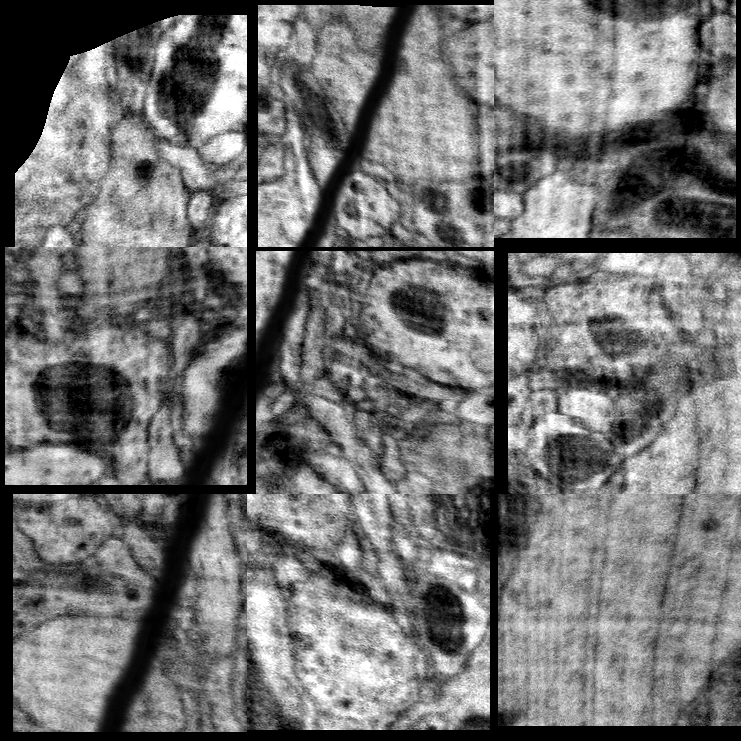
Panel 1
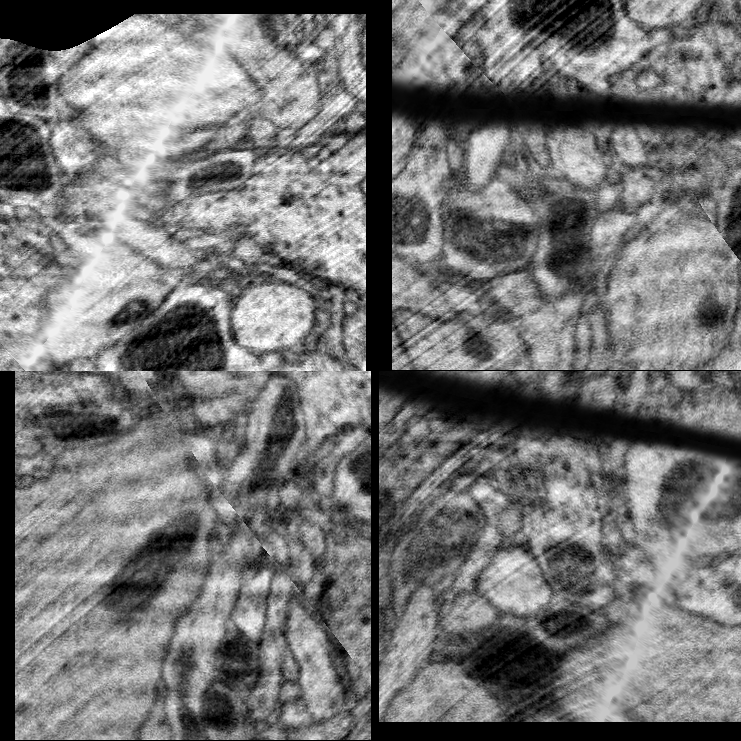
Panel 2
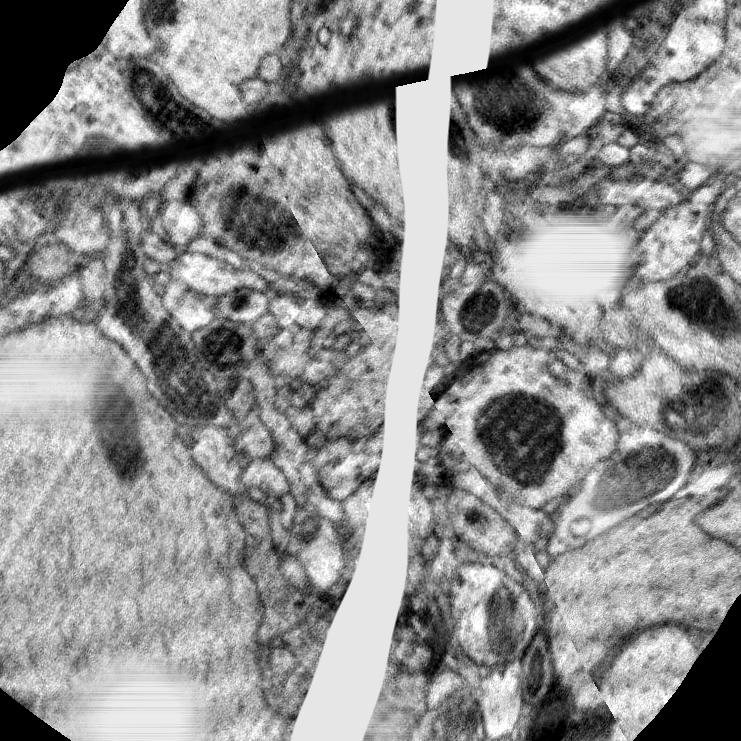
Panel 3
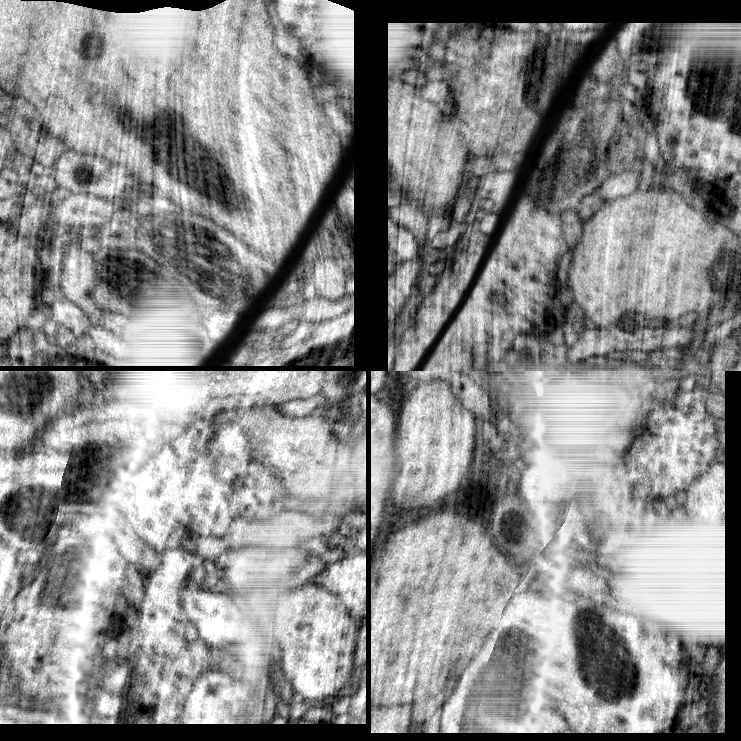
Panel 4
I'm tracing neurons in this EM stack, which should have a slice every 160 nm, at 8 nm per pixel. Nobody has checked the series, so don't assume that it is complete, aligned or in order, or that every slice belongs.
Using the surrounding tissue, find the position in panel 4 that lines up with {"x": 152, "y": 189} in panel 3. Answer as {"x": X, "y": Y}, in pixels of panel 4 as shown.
{"x": 624, "y": 41}

